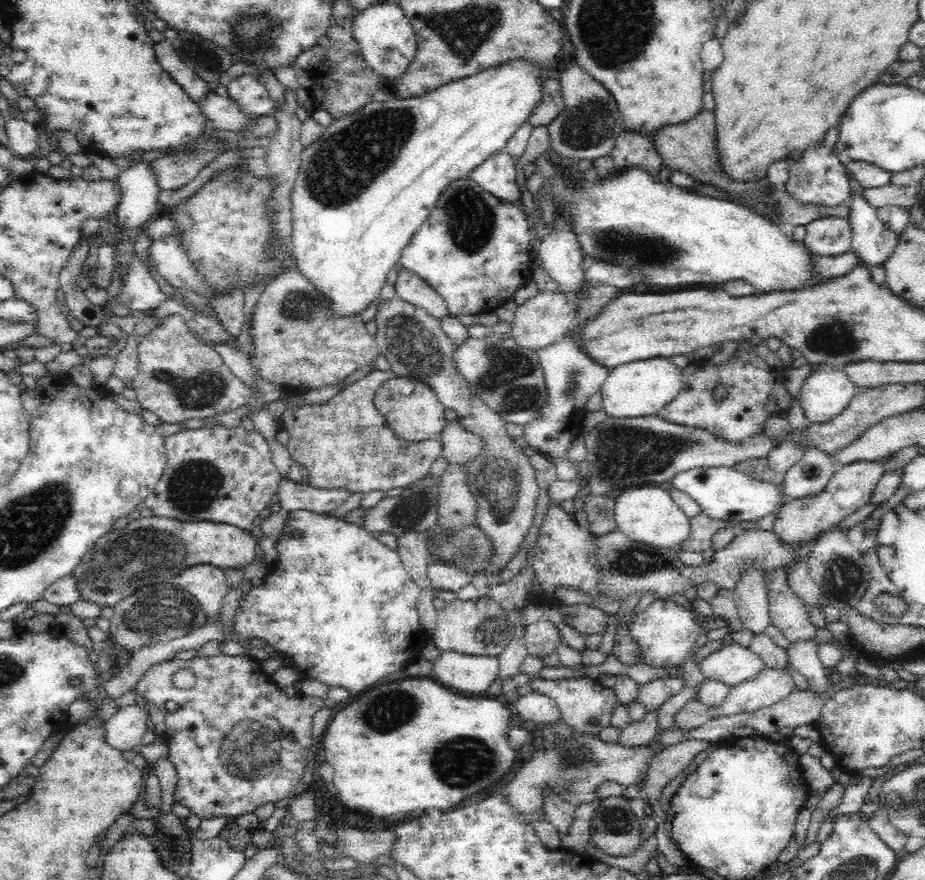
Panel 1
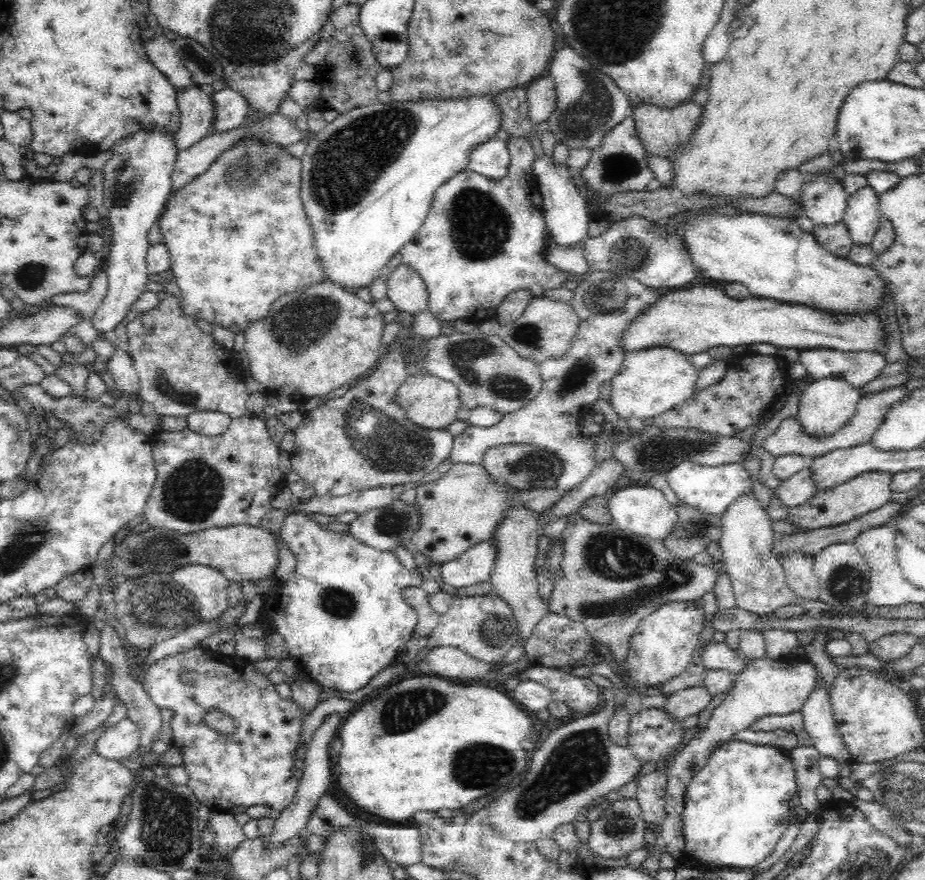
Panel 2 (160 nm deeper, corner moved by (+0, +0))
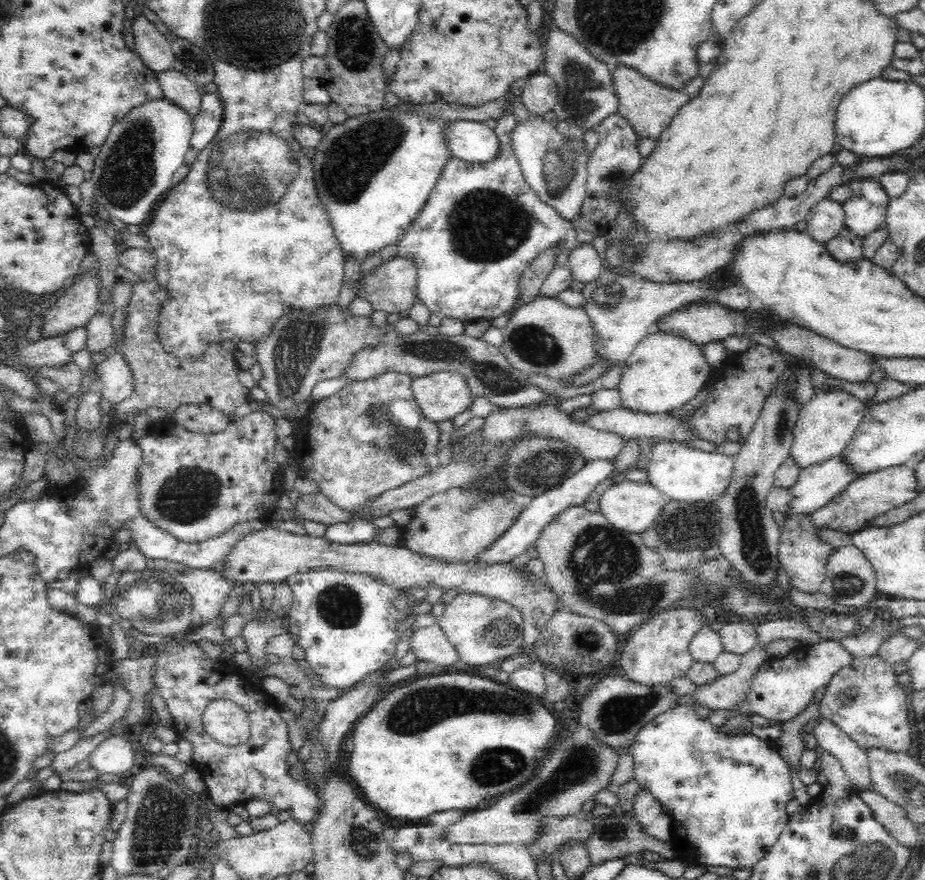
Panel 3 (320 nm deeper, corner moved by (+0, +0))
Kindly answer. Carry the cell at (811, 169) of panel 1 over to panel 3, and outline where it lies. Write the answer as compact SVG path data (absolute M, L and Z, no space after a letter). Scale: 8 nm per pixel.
M828 198L818 201L805 218L806 234L823 245L838 236L844 228L845 212L842 205Z

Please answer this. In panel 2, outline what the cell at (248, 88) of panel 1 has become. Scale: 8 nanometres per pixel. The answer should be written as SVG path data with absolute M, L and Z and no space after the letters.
M225 87L210 96L212 99L212 125L207 136L216 136L216 134L224 134L224 132L235 130L242 127L244 120L248 118L250 105L244 96L240 93Z

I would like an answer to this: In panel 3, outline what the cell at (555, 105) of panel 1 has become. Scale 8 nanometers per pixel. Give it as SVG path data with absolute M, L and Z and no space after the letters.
M540 70L533 73L525 82L521 99L529 114L544 115L557 105L558 95L555 80Z

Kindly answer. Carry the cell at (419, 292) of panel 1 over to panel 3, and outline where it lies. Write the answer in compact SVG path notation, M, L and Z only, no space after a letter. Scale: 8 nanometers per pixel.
M392 256L368 272L360 272L356 282L351 281L356 289L354 298L364 298L370 302L373 310L381 310L386 314L394 314L408 310L417 298L417 270L410 259Z

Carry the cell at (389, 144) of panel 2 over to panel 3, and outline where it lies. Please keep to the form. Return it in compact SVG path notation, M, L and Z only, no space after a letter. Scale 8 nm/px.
M384 107L324 128L325 135L313 160L315 190L319 202L330 215L332 231L344 255L356 256L362 261L368 254L396 243L405 235L406 228L429 199L442 167L452 157L448 142L444 140L448 126L446 121Z

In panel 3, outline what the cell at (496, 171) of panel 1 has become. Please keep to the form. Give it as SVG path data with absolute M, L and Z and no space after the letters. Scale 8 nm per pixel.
M450 120L444 140L452 156L467 163L488 163L501 152L498 137L485 122L477 120Z

